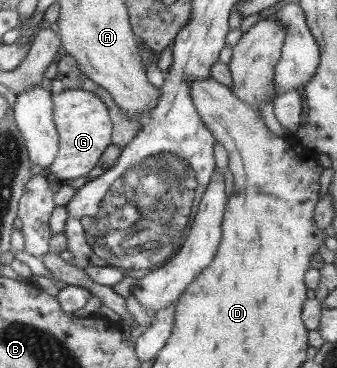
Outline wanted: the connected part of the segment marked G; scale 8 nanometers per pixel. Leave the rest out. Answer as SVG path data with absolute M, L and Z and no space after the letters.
M64 88L59 93L53 93L52 100L55 105L54 124L59 134L59 151L48 167L60 181L71 182L72 179L87 176L112 144L112 123L102 100L91 92Z

